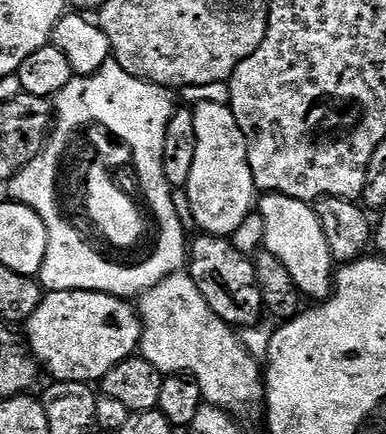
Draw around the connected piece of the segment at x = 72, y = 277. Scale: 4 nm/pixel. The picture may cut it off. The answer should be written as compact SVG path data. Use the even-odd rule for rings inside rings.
M62 210L57 212L56 218L52 218L52 214L42 215L42 224L46 224L46 260L42 260L38 281L45 291L93 290L103 294L115 294L117 298L128 300L149 290L169 272L181 269L181 262L168 262L168 270L160 270L160 266L164 266L164 254L156 250L156 258L152 258L152 262L144 262L140 270L116 270L116 266L100 262L100 258L96 258L96 254L92 254L88 246L80 243L80 238L76 238L76 234L72 234L72 230L68 230L68 226L60 222L60 217L63 215Z

